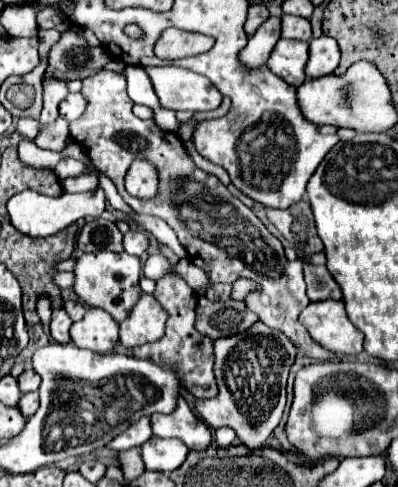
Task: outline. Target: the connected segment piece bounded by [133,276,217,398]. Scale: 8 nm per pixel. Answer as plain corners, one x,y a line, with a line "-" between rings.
165,276
157,280
157,288
153,296
169,314
165,322
165,334
153,344
135,346
133,356
177,370
183,388
189,390
195,398
213,398
217,394
217,384
213,376
213,340
209,340
207,336
195,330
195,306
197,306
195,292
179,276

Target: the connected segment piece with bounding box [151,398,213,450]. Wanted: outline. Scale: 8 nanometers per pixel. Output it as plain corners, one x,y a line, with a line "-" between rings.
185,398
177,400
171,414
153,414
151,430
159,438
179,438
189,450
205,450
211,444
211,430
189,408

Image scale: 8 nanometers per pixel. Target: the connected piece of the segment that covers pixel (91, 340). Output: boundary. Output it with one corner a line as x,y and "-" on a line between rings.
89,308
79,322
73,322
71,340
79,348
89,348
93,352
105,354
111,352
119,340
119,324
111,314

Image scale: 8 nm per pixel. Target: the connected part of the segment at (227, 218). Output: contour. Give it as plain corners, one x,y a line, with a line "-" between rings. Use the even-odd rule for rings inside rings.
101,70
83,80
83,96
89,100
87,110
75,122
71,122
71,138
87,148
87,156
105,172
125,198
125,202
143,214
155,214
163,218
181,240
191,262
205,270
209,284
233,284
241,274
255,274
261,284
259,292
251,292
245,298
249,310
259,314
261,322
271,328
283,330
309,358
329,360
333,354
319,346
305,326
297,320
299,312
309,304
303,280
303,262
291,264
285,258
281,242
263,226
263,222
223,186
213,174
199,170
187,154
183,142
173,132
163,132
155,120
141,120
131,112
131,98
127,96
125,76
119,72
-
145,158
157,166
159,190
157,198
141,200
133,198
125,190
125,174
133,160

